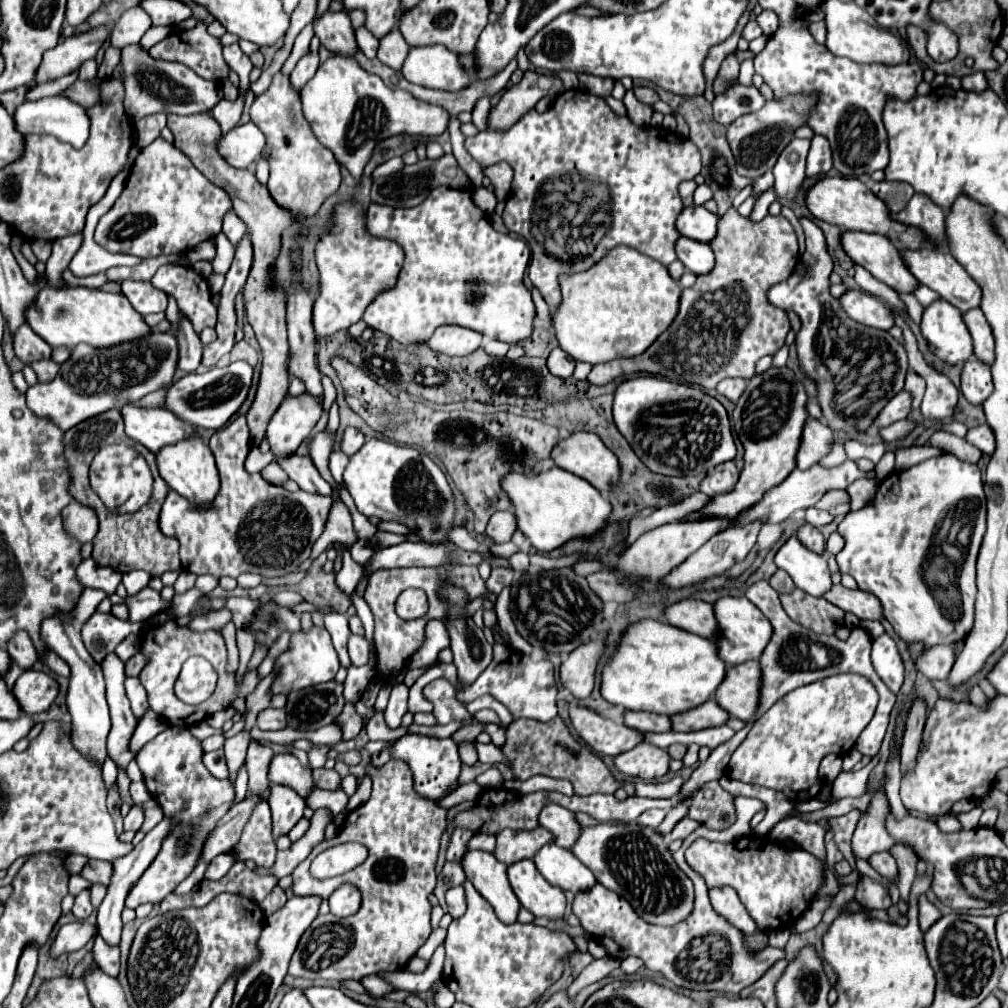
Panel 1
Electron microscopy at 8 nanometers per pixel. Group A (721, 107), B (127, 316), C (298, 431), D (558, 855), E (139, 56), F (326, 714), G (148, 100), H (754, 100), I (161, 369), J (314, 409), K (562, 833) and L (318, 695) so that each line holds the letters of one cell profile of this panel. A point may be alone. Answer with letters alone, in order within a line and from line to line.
A H
B
C J
D
E G
F L
I
K

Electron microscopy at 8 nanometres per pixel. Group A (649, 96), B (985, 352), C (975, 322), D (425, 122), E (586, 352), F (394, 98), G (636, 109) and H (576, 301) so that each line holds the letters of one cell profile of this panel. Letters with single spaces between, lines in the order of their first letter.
A
B C
D F
E H
G

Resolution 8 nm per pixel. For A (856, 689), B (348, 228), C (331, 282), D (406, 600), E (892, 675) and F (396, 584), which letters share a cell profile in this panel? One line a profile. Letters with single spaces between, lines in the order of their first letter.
A
B C
D
E
F

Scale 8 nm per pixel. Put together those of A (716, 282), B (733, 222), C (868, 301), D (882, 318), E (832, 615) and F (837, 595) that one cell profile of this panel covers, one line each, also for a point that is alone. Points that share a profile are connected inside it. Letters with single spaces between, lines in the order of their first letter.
A B
C D
E
F

